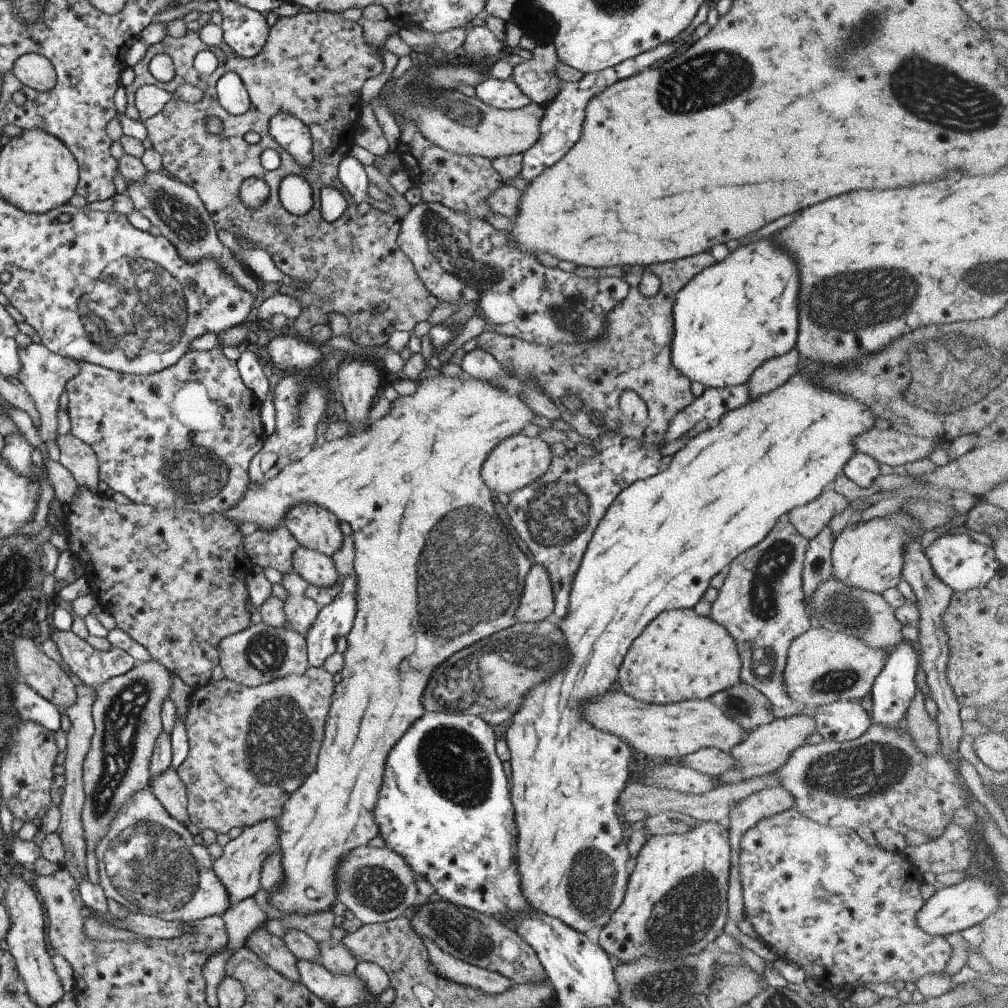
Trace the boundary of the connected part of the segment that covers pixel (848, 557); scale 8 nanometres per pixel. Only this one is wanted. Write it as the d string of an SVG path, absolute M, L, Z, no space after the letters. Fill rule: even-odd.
M902 510L844 528L832 547L832 575L850 588L862 588L883 594L885 590L897 587L903 579L906 546L910 540L918 540L922 535L920 522Z

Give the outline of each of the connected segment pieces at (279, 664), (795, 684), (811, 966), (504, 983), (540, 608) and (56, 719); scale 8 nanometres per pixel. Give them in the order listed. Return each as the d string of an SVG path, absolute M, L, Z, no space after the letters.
M263 621L220 641L219 664L226 679L250 687L291 674L304 676L310 668L305 637L289 625L274 628Z
M812 626L794 638L789 646L784 668L786 692L794 702L800 702L808 711L815 711L819 706L834 701L864 698L871 692L888 657L886 650L874 650L866 646L862 638L846 632L826 630L822 626Z
M796 808L785 810L756 823L754 828L746 831L740 840L740 880L742 880L742 892L746 912L746 921L754 927L754 934L768 947L777 950L782 959L795 962L804 969L807 976L817 980L823 989L853 988L864 984L876 984L886 982L915 982L924 975L942 974L942 970L948 966L948 960L952 956L952 949L946 937L930 936L916 924L916 914L924 906L925 900L920 894L923 883L923 875L919 869L907 860L901 852L884 850L880 845L868 845L855 830L847 827L831 827L820 824L811 818L804 816Z
M419 936L426 945L429 961L434 971L444 979L480 989L486 994L502 994L512 988L512 981L499 972L486 970L473 964L458 960L445 953L435 942L426 936Z
M535 563L526 575L522 598L516 609L516 620L541 621L554 612L555 604L548 570Z
M20 677L15 681L16 684L11 687L12 700L22 720L38 722L54 733L60 730L62 713L56 705L32 690Z

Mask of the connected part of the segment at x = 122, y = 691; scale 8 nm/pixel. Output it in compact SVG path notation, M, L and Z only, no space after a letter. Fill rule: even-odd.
M155 660L145 663L136 663L134 668L126 674L110 678L96 688L96 702L92 705L92 718L94 720L94 734L91 738L90 750L86 753L83 762L83 782L85 790L85 803L81 812L84 827L84 840L86 840L86 872L92 882L99 882L98 858L96 846L108 834L114 816L122 806L130 802L130 798L138 792L151 786L150 758L154 754L157 738L163 731L161 720L162 702L169 698L172 688L171 672Z

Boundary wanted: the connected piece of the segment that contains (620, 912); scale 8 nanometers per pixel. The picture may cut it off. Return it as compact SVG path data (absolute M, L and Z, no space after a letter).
M698 821L698 826L696 826L692 832L686 832L686 834L652 835L649 837L639 851L638 856L634 859L631 875L628 879L628 888L626 888L626 894L624 894L624 900L622 900L622 906L618 906L618 910L612 914L608 926L604 926L604 928L601 929L599 945L602 947L602 950L604 950L610 958L611 956L617 958L620 964L630 964L630 962L638 960L640 956L650 956L650 958L656 958L656 960L676 960L677 958L686 958L686 956L692 956L692 954L702 952L710 942L714 942L716 938L724 934L728 914L728 880L731 870L731 846L729 838L729 830L722 828L720 824L700 821Z

